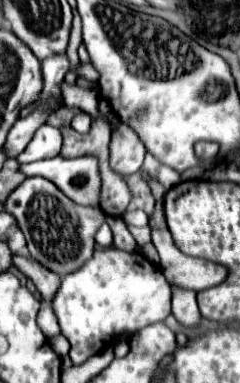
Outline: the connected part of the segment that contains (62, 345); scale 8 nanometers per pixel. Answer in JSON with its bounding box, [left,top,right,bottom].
[50,335,70,357]

